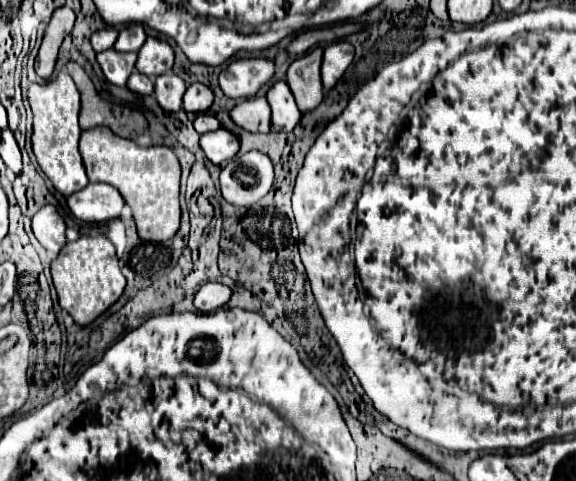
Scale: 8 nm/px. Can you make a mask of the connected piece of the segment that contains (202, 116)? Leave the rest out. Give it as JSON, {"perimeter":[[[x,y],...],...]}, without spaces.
{"perimeter":[[[198,113],[196,119],[194,119],[194,129],[202,135],[202,133],[210,133],[210,131],[216,131],[220,129],[220,121],[210,115],[210,113]]]}

